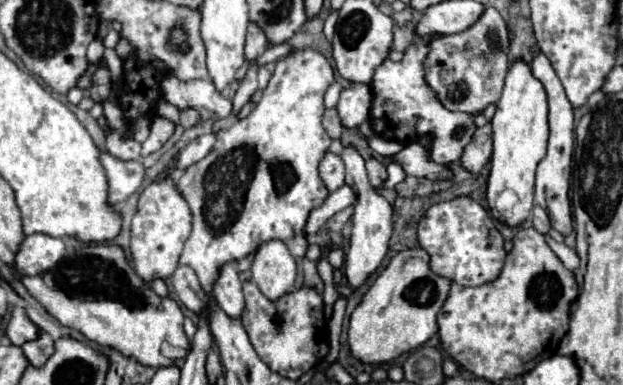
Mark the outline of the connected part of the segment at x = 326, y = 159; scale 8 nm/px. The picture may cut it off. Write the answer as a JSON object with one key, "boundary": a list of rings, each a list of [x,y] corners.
{"boundary":[[[326,153],[318,165],[320,177],[326,183],[328,191],[336,191],[338,187],[344,185],[344,169],[342,169],[342,159],[334,153]]]}

